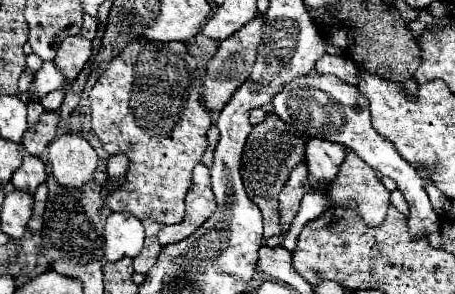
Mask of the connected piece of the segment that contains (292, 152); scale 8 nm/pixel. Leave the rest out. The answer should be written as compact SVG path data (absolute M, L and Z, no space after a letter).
M270 113L260 125L256 125L246 141L242 155L242 181L248 197L262 211L266 239L272 235L280 235L282 231L278 221L278 193L282 191L292 167L304 161L304 145L306 145L304 135L292 129L288 123L280 121L280 117L274 113Z

